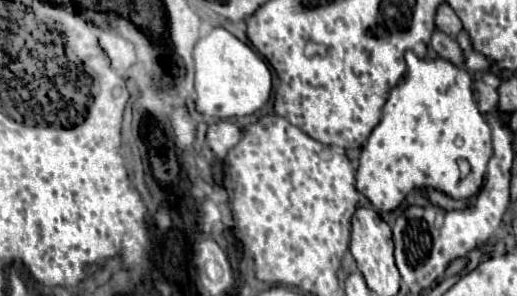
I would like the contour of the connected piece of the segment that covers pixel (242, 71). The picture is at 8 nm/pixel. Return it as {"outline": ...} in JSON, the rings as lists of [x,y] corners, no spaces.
{"outline":[[[218,26],[194,46],[196,110],[212,118],[240,118],[260,110],[272,94],[272,72],[264,58]]]}

